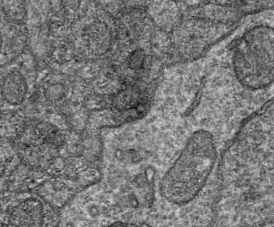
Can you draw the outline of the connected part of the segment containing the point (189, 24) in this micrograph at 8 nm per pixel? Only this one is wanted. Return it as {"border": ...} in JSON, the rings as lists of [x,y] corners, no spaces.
{"border":[[[185,17],[171,32],[171,44],[183,60],[195,60],[227,36],[235,24]]]}

